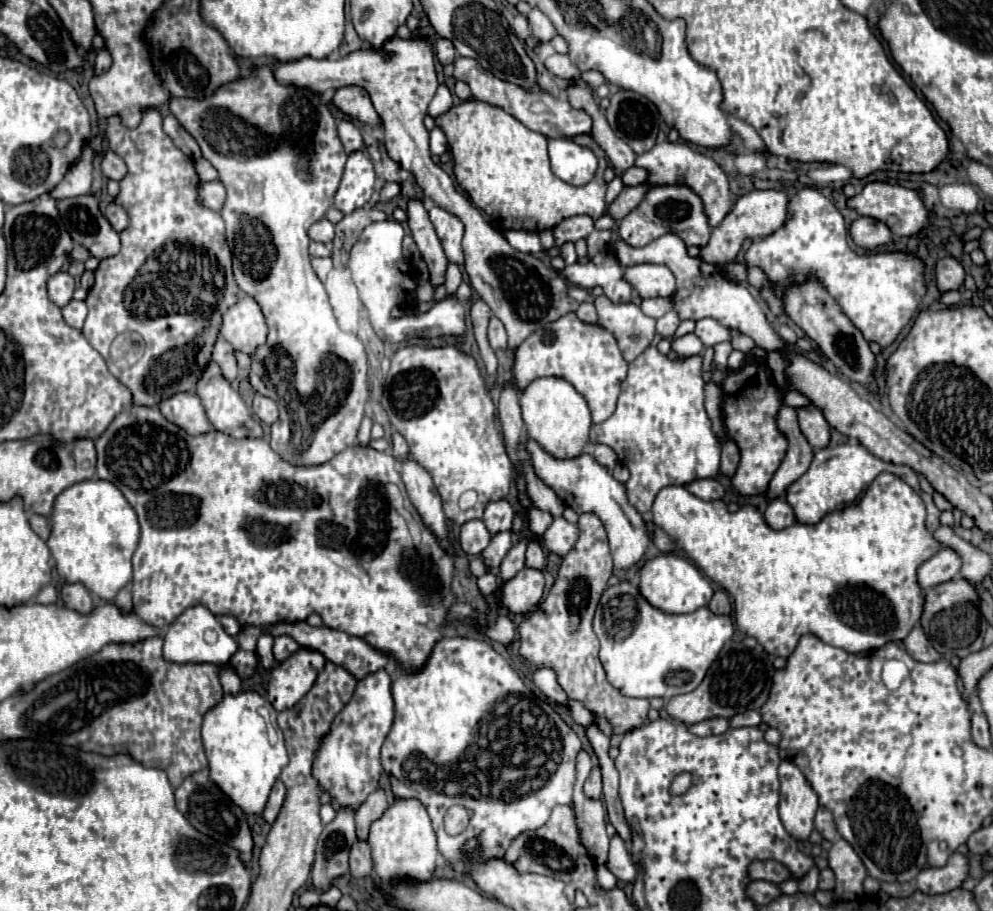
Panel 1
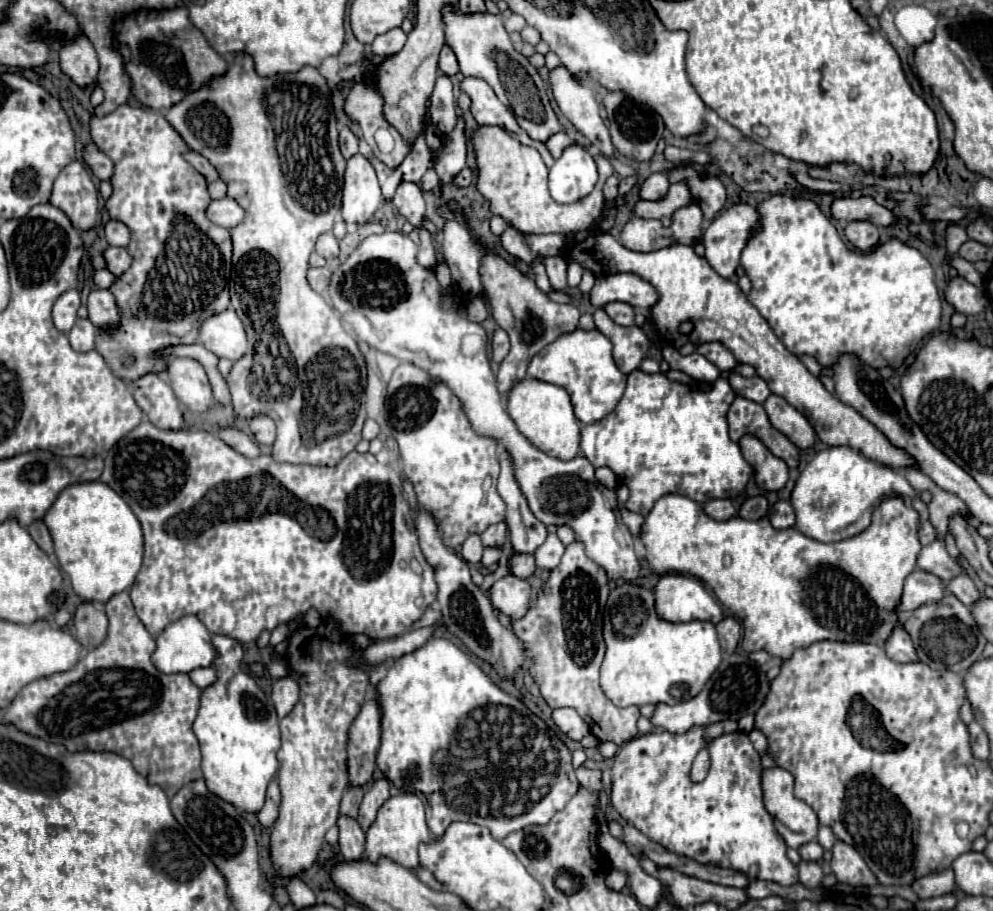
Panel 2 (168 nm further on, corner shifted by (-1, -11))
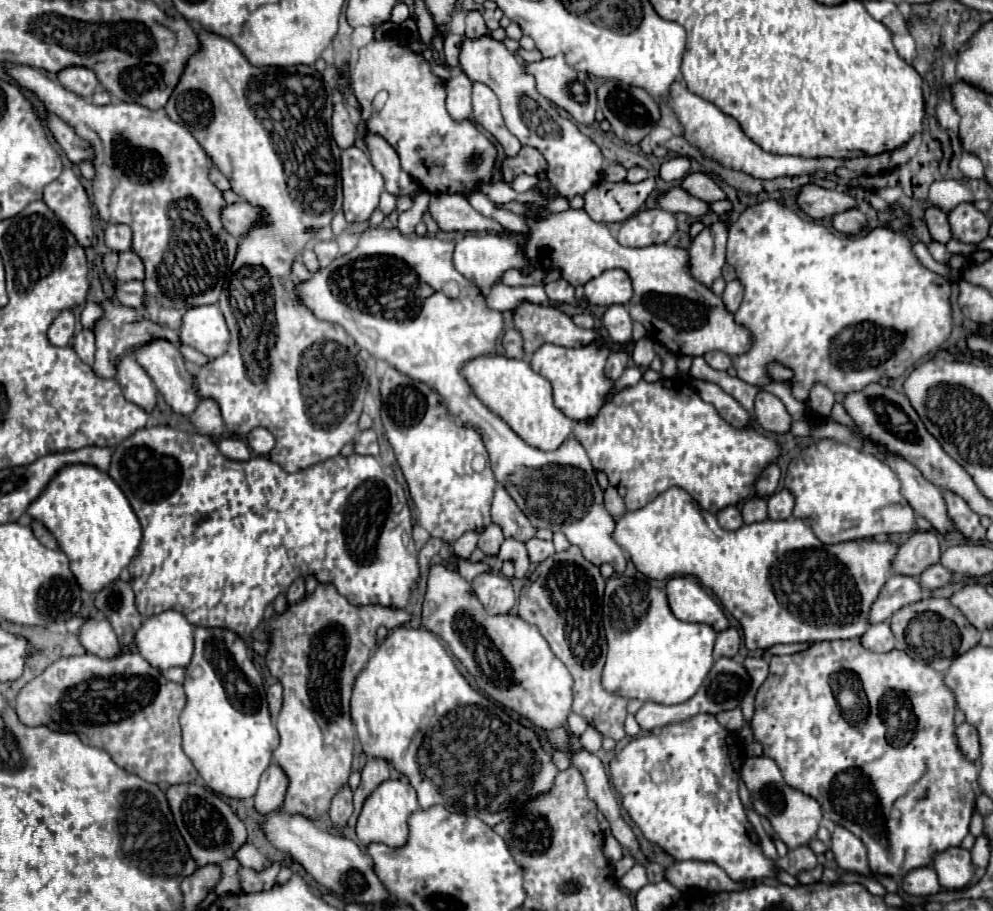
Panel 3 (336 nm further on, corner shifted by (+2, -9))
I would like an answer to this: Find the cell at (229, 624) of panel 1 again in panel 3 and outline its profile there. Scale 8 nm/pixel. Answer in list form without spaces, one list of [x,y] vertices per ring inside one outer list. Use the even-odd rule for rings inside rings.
[[[195,628],[195,652],[191,664],[187,666],[183,688],[187,694],[187,706],[181,712],[183,750],[191,758],[201,780],[215,794],[235,800],[253,798],[259,786],[259,778],[271,764],[273,750],[279,746],[279,732],[271,722],[261,674],[255,670],[247,654],[245,640],[223,628]]]

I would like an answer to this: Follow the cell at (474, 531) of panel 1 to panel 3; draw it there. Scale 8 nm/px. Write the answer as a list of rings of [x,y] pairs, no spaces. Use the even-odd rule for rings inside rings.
[[[467,532],[467,534],[463,534],[455,544],[453,544],[453,550],[455,550],[455,554],[459,556],[459,558],[469,558],[471,556],[471,552],[477,548],[477,534],[475,532]]]

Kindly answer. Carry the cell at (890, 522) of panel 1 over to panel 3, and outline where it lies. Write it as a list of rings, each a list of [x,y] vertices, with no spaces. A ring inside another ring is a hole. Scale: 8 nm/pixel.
[[[669,488],[647,506],[635,512],[625,512],[617,520],[615,542],[631,554],[635,568],[647,578],[665,580],[671,576],[695,576],[721,600],[725,610],[739,620],[745,646],[751,652],[765,650],[773,644],[861,638],[869,628],[871,606],[891,576],[893,558],[899,550],[899,544],[895,542],[879,542],[871,538],[827,546],[813,534],[807,522],[799,518],[779,522],[763,520],[743,524],[737,530],[723,530],[715,522],[715,516],[699,508],[699,504],[681,488]]]

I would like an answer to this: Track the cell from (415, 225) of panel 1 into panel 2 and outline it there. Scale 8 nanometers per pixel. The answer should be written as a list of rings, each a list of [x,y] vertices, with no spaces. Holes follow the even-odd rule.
[[[400,182],[396,192],[394,192],[392,202],[408,222],[412,222],[414,226],[420,228],[420,222],[426,216],[426,206],[424,206],[424,198],[422,198],[422,192],[420,192],[418,184]]]

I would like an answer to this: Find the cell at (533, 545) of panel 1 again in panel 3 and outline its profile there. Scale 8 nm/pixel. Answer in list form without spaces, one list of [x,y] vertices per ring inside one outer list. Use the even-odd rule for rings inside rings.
[[[507,538],[499,550],[501,560],[509,560],[515,564],[515,578],[525,578],[529,572],[529,554],[523,542]]]

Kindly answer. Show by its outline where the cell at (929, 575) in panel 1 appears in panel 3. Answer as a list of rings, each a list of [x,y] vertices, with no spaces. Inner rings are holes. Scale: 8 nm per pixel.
[[[893,574],[883,586],[883,592],[879,594],[875,606],[871,608],[871,624],[889,620],[899,608],[919,602],[921,598],[923,598],[923,588],[919,580],[903,574]]]

